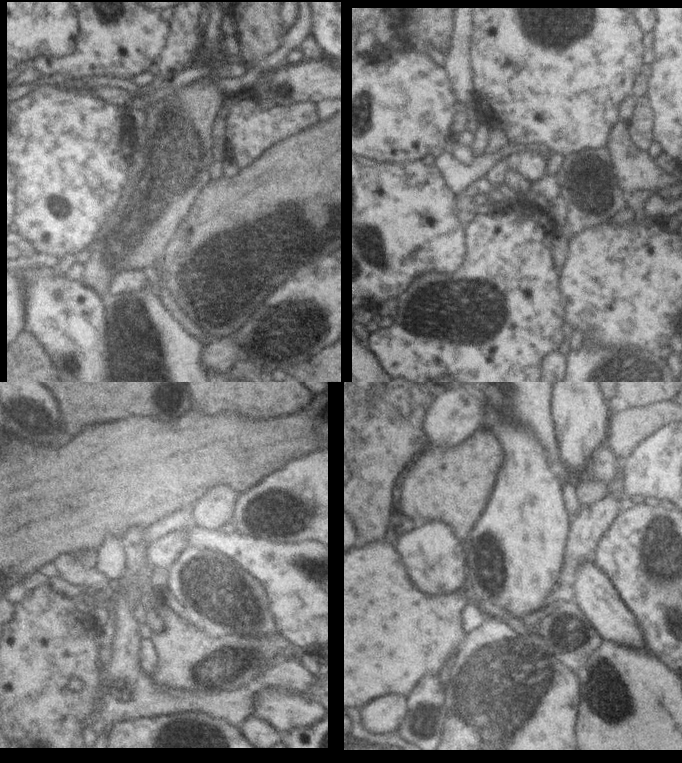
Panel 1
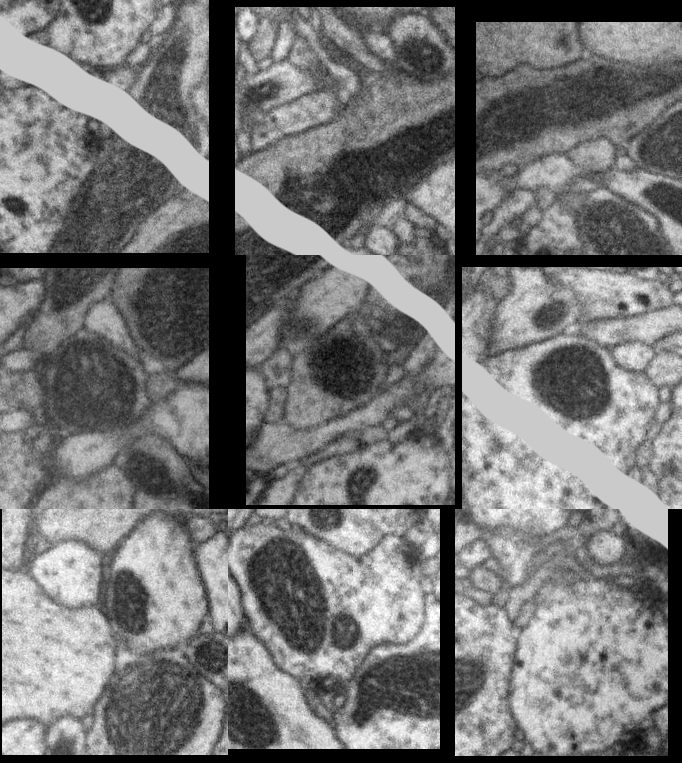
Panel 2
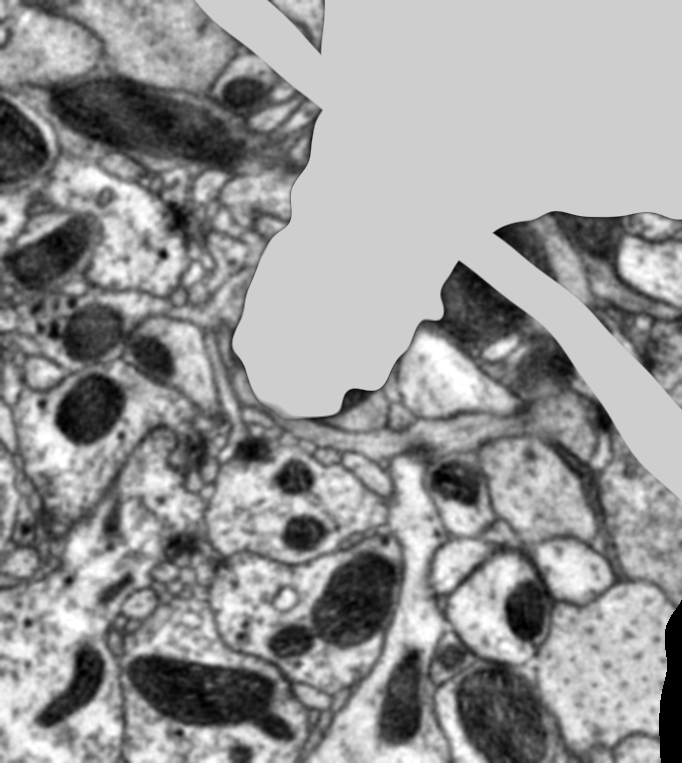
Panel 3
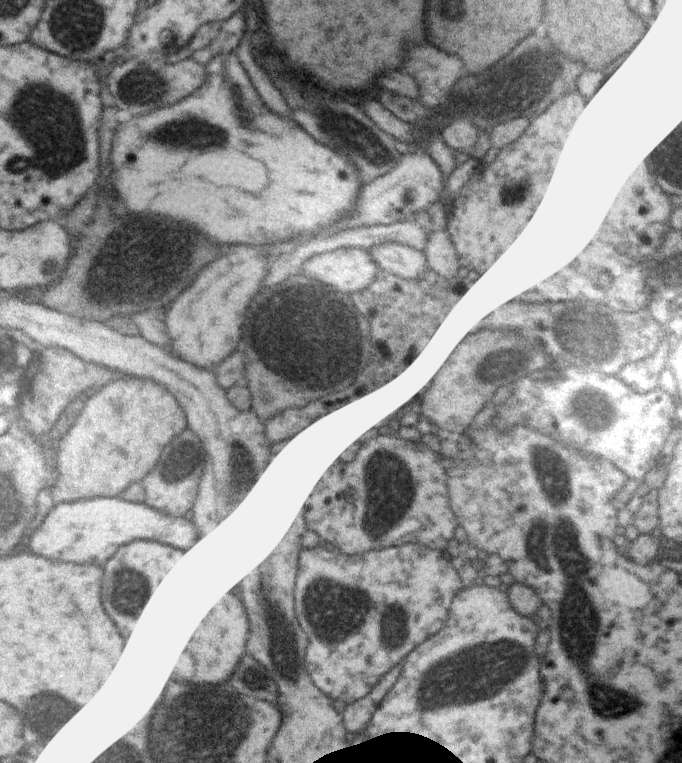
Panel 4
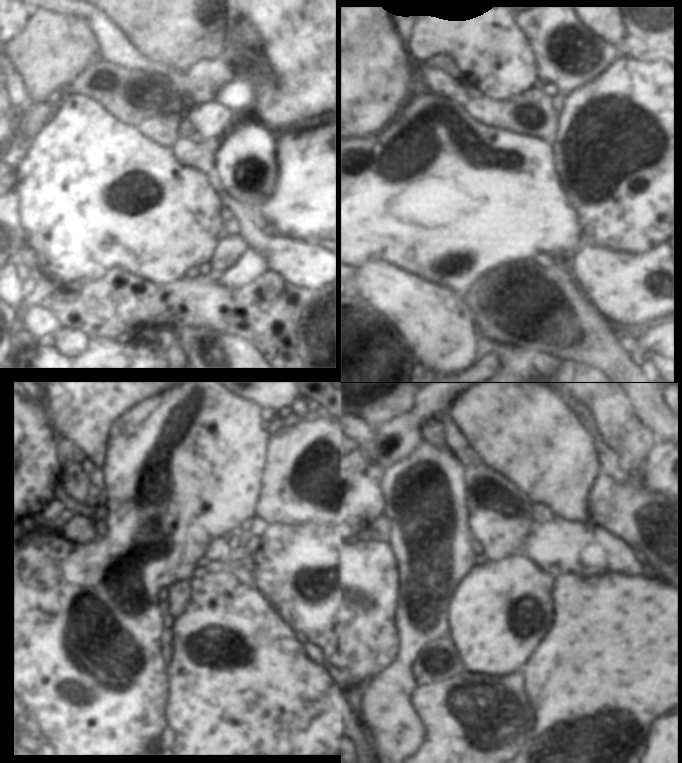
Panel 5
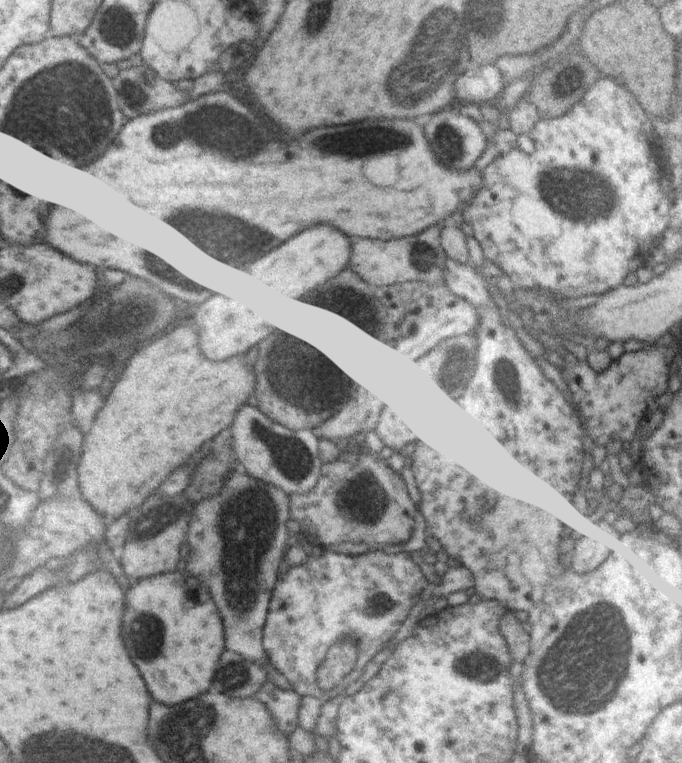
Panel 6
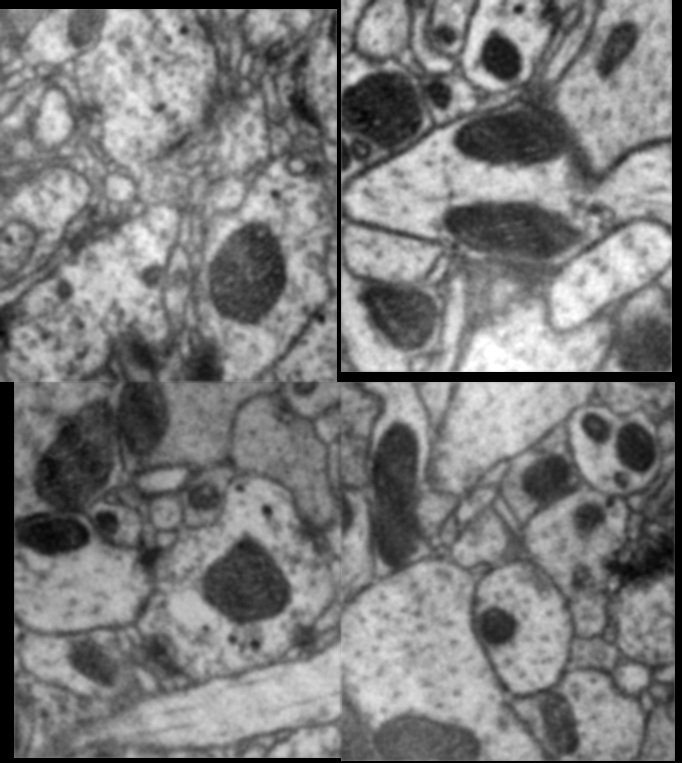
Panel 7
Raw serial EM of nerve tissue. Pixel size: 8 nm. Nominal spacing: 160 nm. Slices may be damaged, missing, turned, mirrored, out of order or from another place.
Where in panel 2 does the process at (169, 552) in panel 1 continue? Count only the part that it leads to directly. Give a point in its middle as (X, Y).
(516, 204)

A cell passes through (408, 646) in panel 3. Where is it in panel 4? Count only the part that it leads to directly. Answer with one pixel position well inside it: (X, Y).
(308, 760)

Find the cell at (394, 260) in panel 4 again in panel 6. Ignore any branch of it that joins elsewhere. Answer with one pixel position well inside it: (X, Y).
(607, 655)

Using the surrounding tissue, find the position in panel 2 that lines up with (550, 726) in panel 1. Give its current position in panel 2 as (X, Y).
(196, 747)

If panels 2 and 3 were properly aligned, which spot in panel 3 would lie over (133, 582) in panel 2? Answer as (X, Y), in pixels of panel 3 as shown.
(519, 586)

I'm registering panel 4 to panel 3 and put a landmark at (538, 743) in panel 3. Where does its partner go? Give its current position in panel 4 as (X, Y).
(149, 749)

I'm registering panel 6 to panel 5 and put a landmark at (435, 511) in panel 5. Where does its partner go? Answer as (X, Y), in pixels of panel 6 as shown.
(236, 518)

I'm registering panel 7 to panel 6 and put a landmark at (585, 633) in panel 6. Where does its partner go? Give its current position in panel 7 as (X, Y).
(245, 253)

